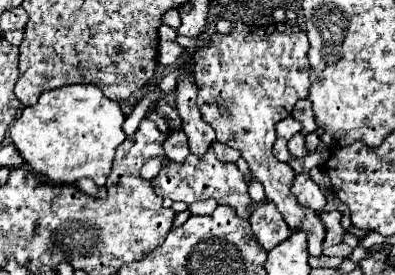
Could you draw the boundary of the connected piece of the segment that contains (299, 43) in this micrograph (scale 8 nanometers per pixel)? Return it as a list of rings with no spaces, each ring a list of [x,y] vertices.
[[[233,21],[231,33],[211,33],[207,47],[193,51],[195,77],[197,77],[197,107],[203,121],[213,127],[217,141],[233,149],[239,149],[243,159],[249,163],[251,175],[265,189],[287,225],[293,221],[295,229],[309,233],[309,255],[321,257],[321,243],[325,239],[325,225],[313,209],[305,209],[297,203],[289,191],[295,173],[287,163],[273,157],[271,149],[277,139],[275,125],[289,117],[295,103],[309,95],[309,41],[301,27],[291,23],[271,25],[247,25]]]

